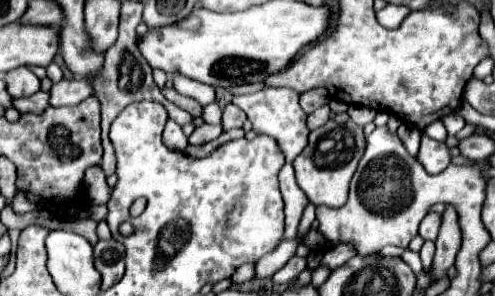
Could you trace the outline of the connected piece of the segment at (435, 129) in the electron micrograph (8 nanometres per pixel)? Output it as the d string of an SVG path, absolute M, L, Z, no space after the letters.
M441 120L431 122L431 124L425 128L425 134L427 134L429 138L433 138L433 140L439 140L439 142L443 142L443 140L447 138L447 130L445 130L445 126L443 126Z

